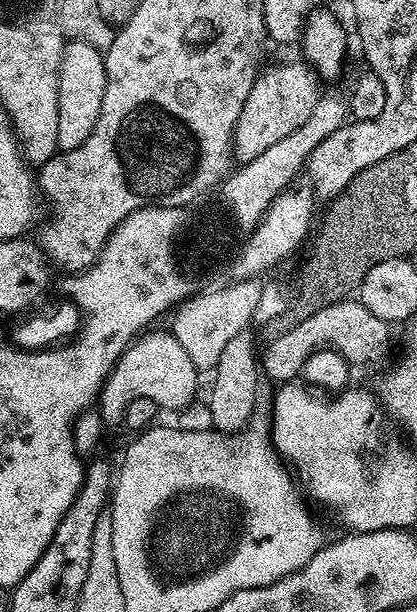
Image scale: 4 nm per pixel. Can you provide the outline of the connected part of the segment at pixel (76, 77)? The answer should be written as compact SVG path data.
M70 40L61 55L59 67L58 150L74 149L87 143L87 135L95 131L95 119L99 119L99 107L103 107L103 91L106 83L103 53L91 43Z

